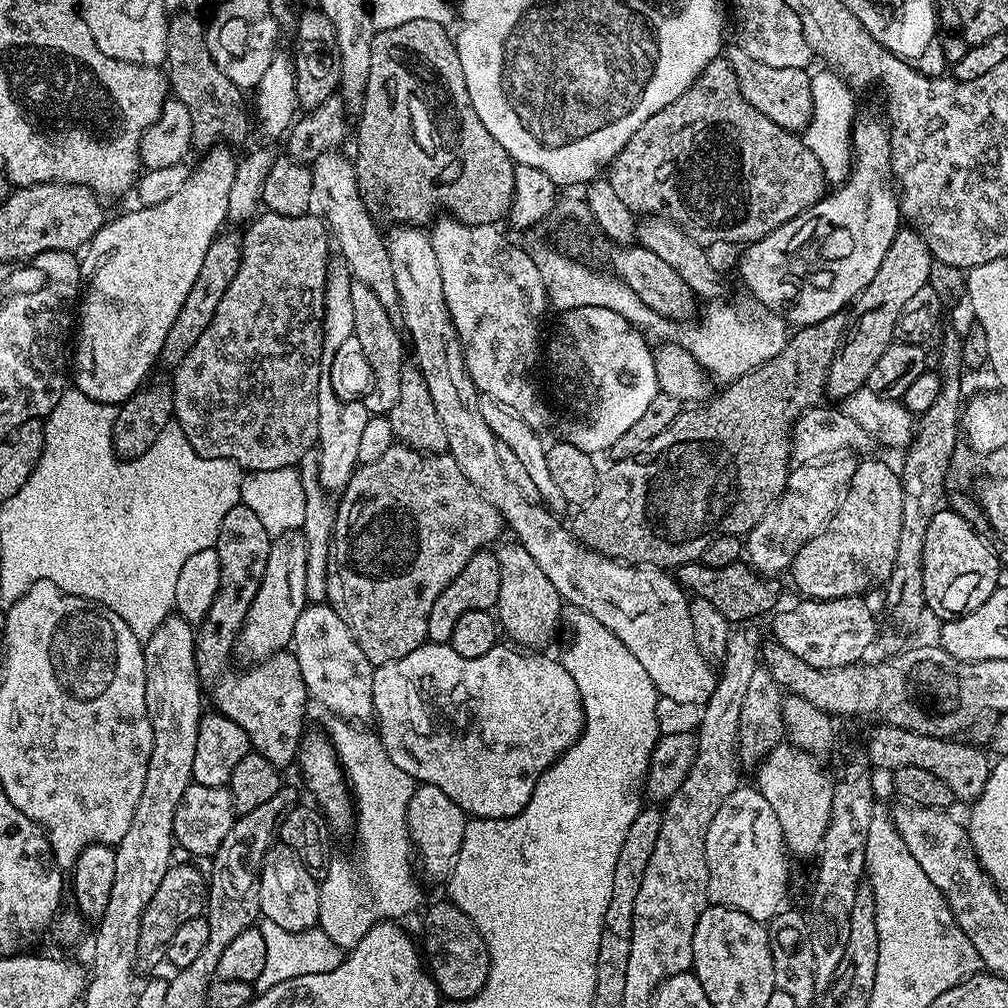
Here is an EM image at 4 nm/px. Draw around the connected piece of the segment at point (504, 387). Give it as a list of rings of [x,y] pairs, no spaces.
[[[455,218],[447,219],[437,219],[431,225],[430,235],[434,254],[438,254],[438,270],[442,270],[442,290],[446,294],[448,313],[464,351],[466,370],[481,396],[489,396],[510,406],[510,410],[517,412],[529,426],[543,429],[548,420],[548,408],[532,381],[536,355],[542,352],[540,323],[544,320],[544,311],[550,308],[542,274],[538,274],[538,266],[531,255],[527,251],[524,253],[518,245],[511,244],[499,232],[501,229],[497,225],[464,224]]]

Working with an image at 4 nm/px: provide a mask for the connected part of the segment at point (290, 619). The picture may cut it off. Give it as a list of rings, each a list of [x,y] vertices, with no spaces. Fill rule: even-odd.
[[[300,530],[288,532],[284,536],[273,539],[272,549],[266,558],[266,574],[262,574],[262,582],[258,586],[258,594],[254,594],[254,602],[244,619],[244,627],[240,629],[238,637],[239,651],[252,652],[252,660],[259,662],[271,656],[274,652],[287,649],[292,644],[295,622],[302,610],[308,604],[306,598],[306,562],[307,542]]]

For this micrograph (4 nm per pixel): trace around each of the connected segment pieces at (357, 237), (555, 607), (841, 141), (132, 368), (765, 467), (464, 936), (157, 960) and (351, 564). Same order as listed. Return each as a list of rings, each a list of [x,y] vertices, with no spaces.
[[[357,206],[349,212],[332,212],[326,216],[326,223],[330,229],[334,242],[340,246],[343,263],[347,264],[348,271],[359,283],[370,286],[374,294],[386,306],[386,314],[390,314],[390,322],[398,329],[404,328],[404,315],[398,298],[398,286],[394,286],[394,266],[390,263],[388,242],[385,233],[380,233],[377,221],[371,212]]]
[[[519,542],[512,544],[501,543],[495,549],[498,566],[502,574],[502,586],[498,586],[498,602],[495,611],[498,613],[498,624],[501,629],[508,631],[513,645],[524,650],[540,650],[543,644],[552,640],[556,623],[561,623],[560,607],[562,601],[558,590],[554,590],[554,582],[546,578],[546,573],[534,558],[530,558],[530,550],[523,548]]]
[[[823,70],[812,76],[812,117],[803,129],[805,146],[818,158],[825,177],[832,182],[840,182],[847,177],[852,167],[852,126],[857,117],[856,100],[853,89],[835,70]]]
[[[213,146],[203,153],[200,162],[189,171],[186,182],[179,188],[171,198],[166,198],[166,202],[158,202],[158,206],[136,206],[133,212],[128,212],[125,216],[120,216],[117,220],[109,219],[104,227],[96,231],[87,245],[82,256],[80,275],[82,277],[82,299],[78,304],[78,323],[74,328],[74,387],[94,398],[98,402],[109,406],[119,406],[125,400],[142,387],[149,379],[148,371],[152,368],[152,363],[160,360],[162,342],[166,342],[166,334],[170,334],[170,326],[174,326],[174,318],[178,318],[178,310],[182,310],[182,302],[186,302],[186,294],[190,294],[190,286],[194,286],[194,278],[198,278],[198,269],[202,266],[202,261],[206,259],[206,250],[216,241],[216,237],[221,235],[222,229],[228,220],[228,207],[230,206],[230,185],[234,183],[234,174],[238,156],[232,152],[228,146]]]
[[[847,311],[835,312],[833,316],[830,318],[826,318],[822,322],[814,322],[813,324],[806,324],[800,327],[797,327],[795,331],[791,333],[788,337],[788,341],[786,342],[786,346],[781,352],[778,353],[774,358],[770,358],[770,362],[766,362],[762,366],[758,366],[753,372],[747,372],[746,374],[742,374],[737,380],[731,381],[727,386],[721,387],[724,388],[720,393],[713,395],[711,399],[707,401],[703,406],[692,406],[687,410],[681,411],[680,416],[678,418],[674,418],[674,422],[670,422],[670,426],[666,426],[666,430],[662,430],[662,434],[658,434],[658,438],[654,438],[651,442],[642,449],[641,452],[635,452],[634,454],[630,454],[626,458],[622,458],[621,460],[612,460],[609,463],[608,473],[605,471],[600,478],[600,484],[596,487],[596,493],[594,494],[594,498],[590,498],[586,503],[579,505],[575,509],[576,517],[573,518],[572,524],[570,523],[570,531],[573,536],[576,537],[577,540],[580,541],[581,544],[584,545],[585,548],[589,548],[590,550],[594,550],[598,554],[602,554],[603,556],[608,556],[611,560],[623,560],[625,562],[635,562],[638,564],[646,564],[649,566],[655,566],[657,568],[662,568],[665,570],[676,570],[679,569],[682,564],[690,564],[701,559],[701,556],[705,550],[707,550],[707,546],[711,543],[712,540],[719,538],[722,535],[734,535],[738,537],[743,537],[745,534],[751,530],[754,526],[758,526],[758,522],[762,522],[762,518],[770,509],[773,504],[779,500],[780,495],[784,493],[784,487],[788,484],[788,473],[790,471],[790,461],[792,459],[791,450],[792,446],[790,443],[790,437],[793,435],[793,429],[796,421],[802,416],[807,410],[813,409],[817,407],[825,399],[826,389],[828,387],[828,371],[830,370],[830,366],[834,362],[834,358],[836,357],[836,351],[840,349],[841,344],[844,343],[844,337],[850,327],[850,316]]]
[[[443,899],[437,904],[430,905],[428,913],[424,916],[424,948],[422,944],[422,952],[426,957],[430,975],[435,980],[436,987],[440,989],[441,997],[448,1000],[469,1000],[478,995],[486,982],[490,970],[490,954],[486,942],[480,937],[474,926],[474,922],[470,918],[466,918],[466,914],[462,914],[462,910],[458,910],[458,906],[453,904],[451,899]]]
[[[173,863],[168,869],[166,878],[162,878],[158,890],[154,890],[154,898],[146,902],[146,910],[142,914],[142,926],[138,926],[138,950],[136,959],[139,967],[152,968],[155,964],[165,963],[168,947],[178,934],[178,926],[190,918],[201,915],[206,908],[208,885],[206,876],[195,868],[195,863]]]
[[[399,442],[392,444],[382,458],[360,464],[344,487],[342,499],[329,546],[327,603],[346,622],[354,642],[373,666],[406,658],[428,640],[430,606],[434,606],[438,594],[462,574],[462,566],[476,552],[501,539],[500,531],[506,528],[504,519],[447,452],[419,452]]]

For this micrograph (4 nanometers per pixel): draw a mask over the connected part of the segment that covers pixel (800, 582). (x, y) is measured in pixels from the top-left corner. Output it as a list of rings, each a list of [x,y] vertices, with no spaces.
[[[870,458],[857,463],[850,490],[827,528],[810,538],[794,558],[790,577],[801,597],[833,600],[864,596],[871,588],[888,583],[898,554],[898,534],[902,534],[902,482],[895,467],[866,459]]]

